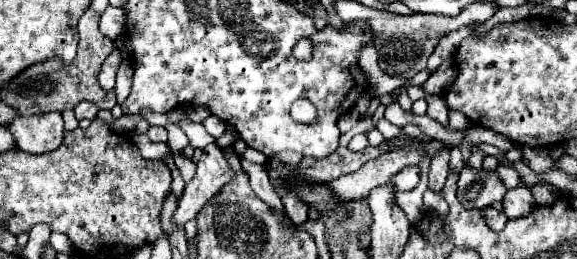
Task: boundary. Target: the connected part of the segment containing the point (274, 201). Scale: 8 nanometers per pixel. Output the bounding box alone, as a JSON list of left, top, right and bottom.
[242,161,284,213]

